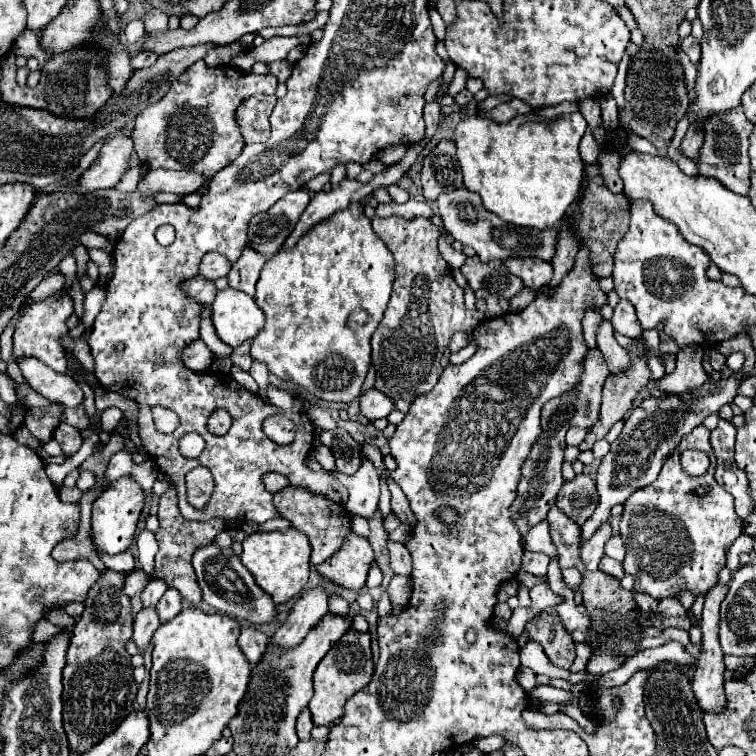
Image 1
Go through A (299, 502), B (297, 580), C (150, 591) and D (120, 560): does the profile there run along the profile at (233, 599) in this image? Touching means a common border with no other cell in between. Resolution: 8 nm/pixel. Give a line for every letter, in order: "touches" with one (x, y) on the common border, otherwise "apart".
A: apart
B: touches (256, 583)
C: apart
D: apart

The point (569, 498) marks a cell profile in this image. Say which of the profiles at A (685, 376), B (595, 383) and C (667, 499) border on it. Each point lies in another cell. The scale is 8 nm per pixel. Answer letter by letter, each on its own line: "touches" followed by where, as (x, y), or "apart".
A: apart
B: touches (558, 493)
C: apart

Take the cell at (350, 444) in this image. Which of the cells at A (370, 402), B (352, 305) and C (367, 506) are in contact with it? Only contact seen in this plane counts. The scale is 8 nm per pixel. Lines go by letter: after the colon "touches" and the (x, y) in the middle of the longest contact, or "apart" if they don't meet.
A: apart
B: apart
C: touches (350, 474)

